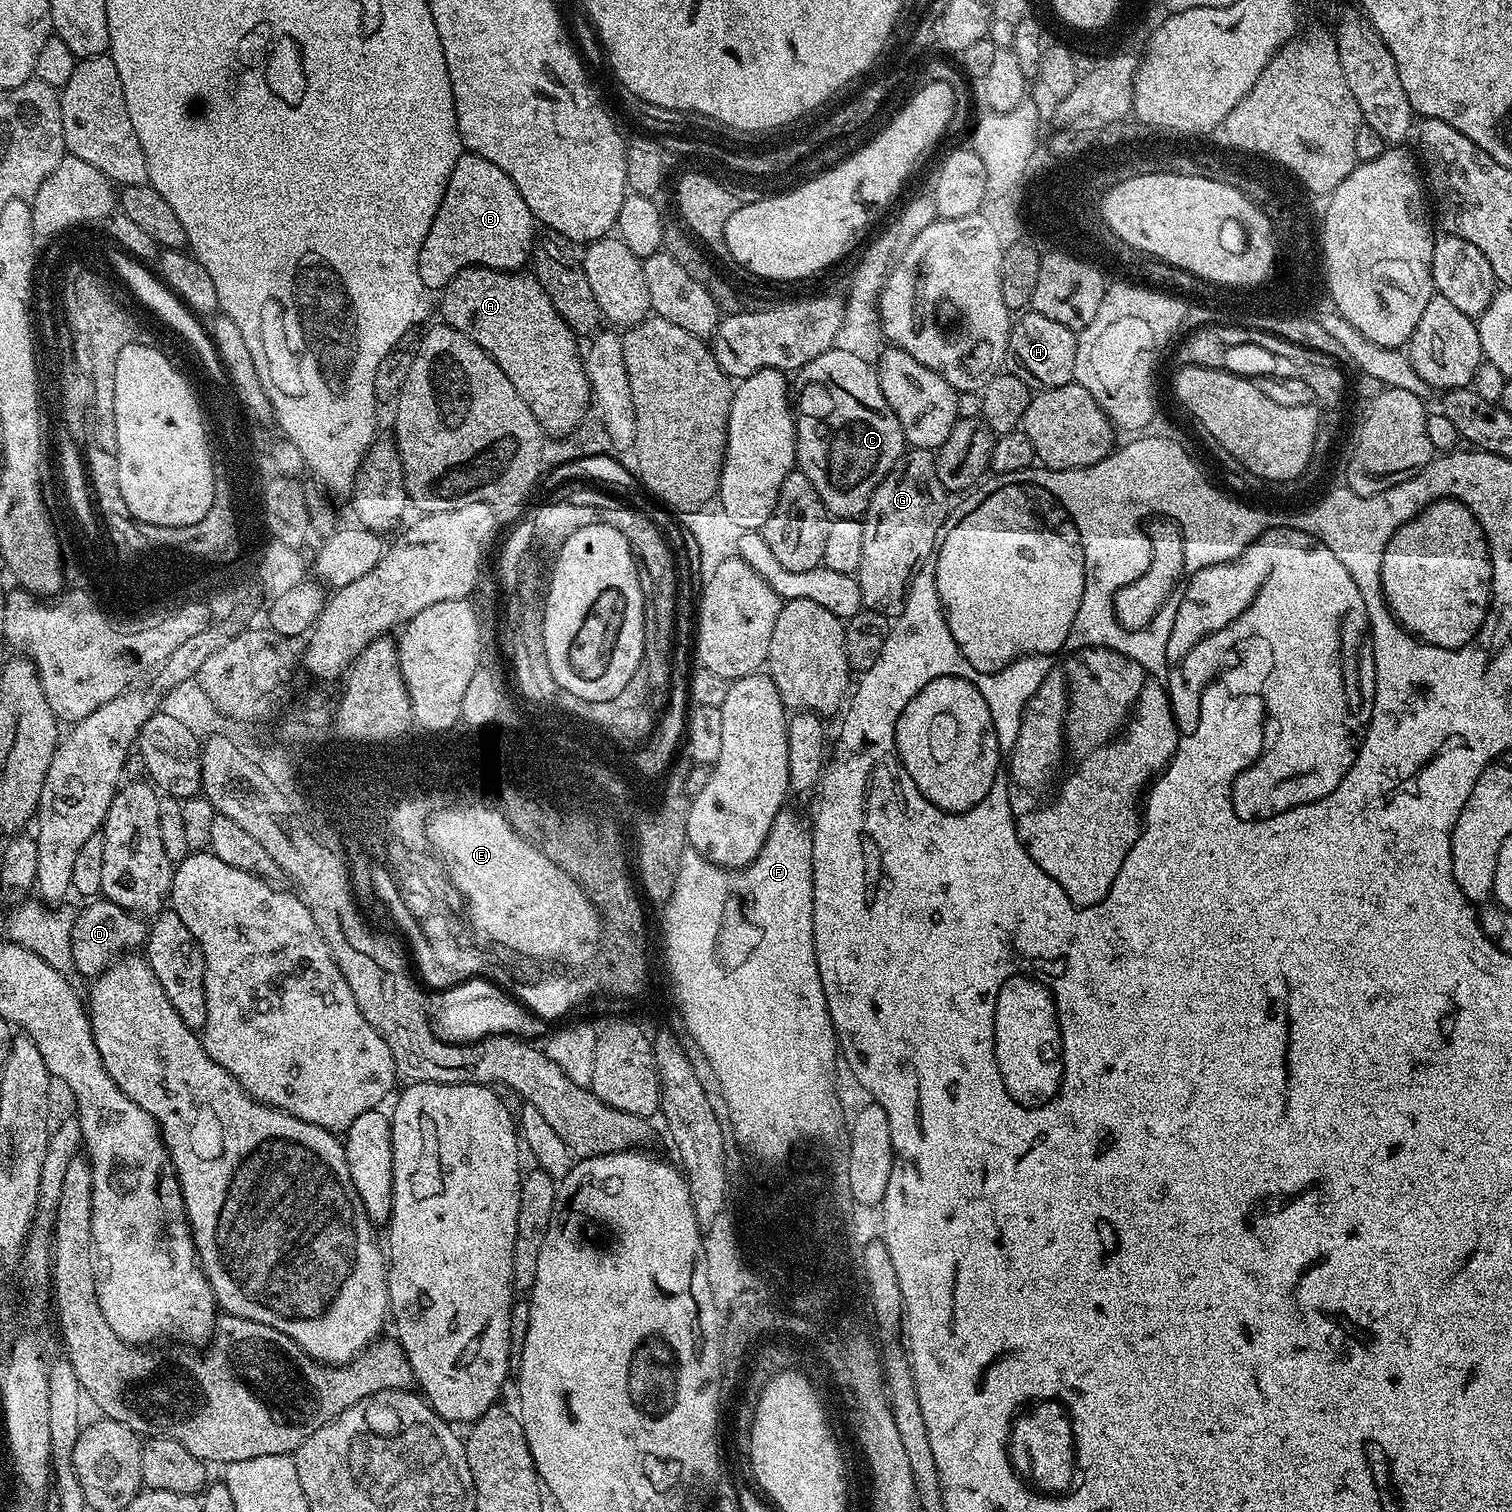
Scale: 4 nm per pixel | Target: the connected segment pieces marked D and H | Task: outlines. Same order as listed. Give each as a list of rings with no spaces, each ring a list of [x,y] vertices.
[[[103,898],[93,899],[79,909],[72,931],[72,953],[75,971],[87,978],[95,978],[111,968],[113,960],[121,954],[132,954],[145,947],[149,925],[145,917],[128,912],[122,906]]]
[[[1028,310],[1017,316],[1020,317],[1017,320],[1015,317],[1008,329],[1008,349],[1004,355],[1006,372],[1020,378],[1031,390],[1073,383],[1077,333],[1062,326],[1062,322],[1054,322],[1054,318],[1046,318],[1046,314]]]

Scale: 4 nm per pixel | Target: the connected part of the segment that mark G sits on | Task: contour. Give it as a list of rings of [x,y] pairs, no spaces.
[[[909,447],[900,461],[886,474],[886,478],[874,490],[868,508],[863,514],[862,562],[858,579],[862,590],[862,605],[869,612],[877,612],[889,618],[901,616],[912,580],[936,549],[936,539],[950,511],[950,493],[938,478],[935,455],[927,448]]]

